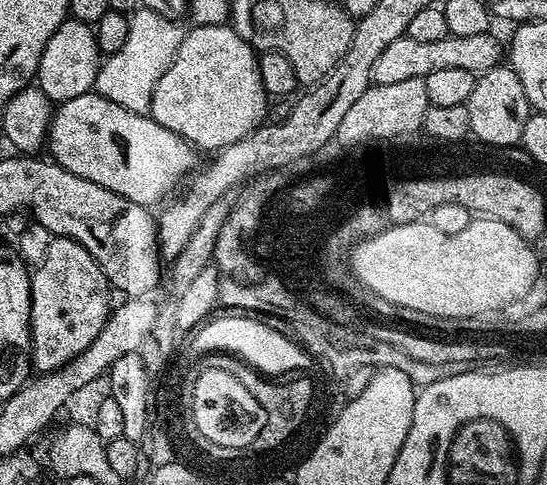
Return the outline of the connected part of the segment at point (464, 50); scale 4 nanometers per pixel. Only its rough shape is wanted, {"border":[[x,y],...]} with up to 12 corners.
{"border":[[492,32],[431,43],[400,37],[375,59],[372,84],[502,64]]}

